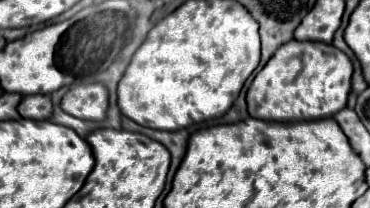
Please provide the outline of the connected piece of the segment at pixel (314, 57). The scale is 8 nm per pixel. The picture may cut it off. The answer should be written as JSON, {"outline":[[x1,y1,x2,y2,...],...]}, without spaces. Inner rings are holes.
{"outline":[[290,40,278,48,278,52,252,80,246,94,248,112,254,118,276,122,330,118,346,106,350,86,352,62,342,50,324,42]]}

